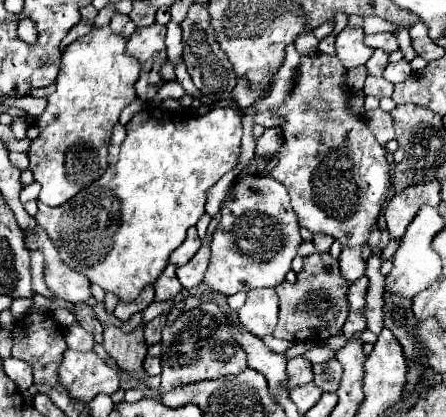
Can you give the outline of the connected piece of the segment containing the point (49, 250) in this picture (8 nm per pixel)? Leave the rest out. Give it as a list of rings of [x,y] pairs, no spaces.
[[[26,237],[26,247],[28,249],[42,249],[46,257],[46,269],[44,269],[44,279],[48,289],[62,297],[68,303],[86,303],[92,293],[90,293],[90,281],[82,271],[74,271],[68,265],[62,263],[56,247],[48,237],[44,237],[44,245],[30,245],[32,237]]]

